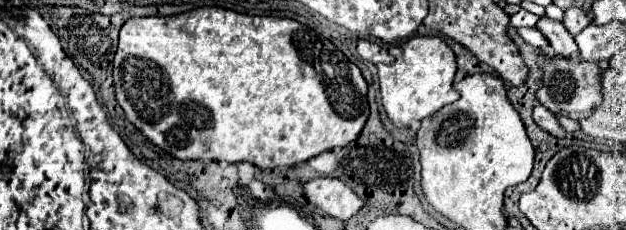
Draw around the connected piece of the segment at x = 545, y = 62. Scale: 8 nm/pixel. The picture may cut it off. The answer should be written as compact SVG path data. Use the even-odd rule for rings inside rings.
M539 55L539 67L543 73L543 85L537 91L537 99L555 115L565 115L571 119L585 119L589 117L595 107L601 105L601 73L597 63L583 63L577 59L563 59L563 57L547 57Z

